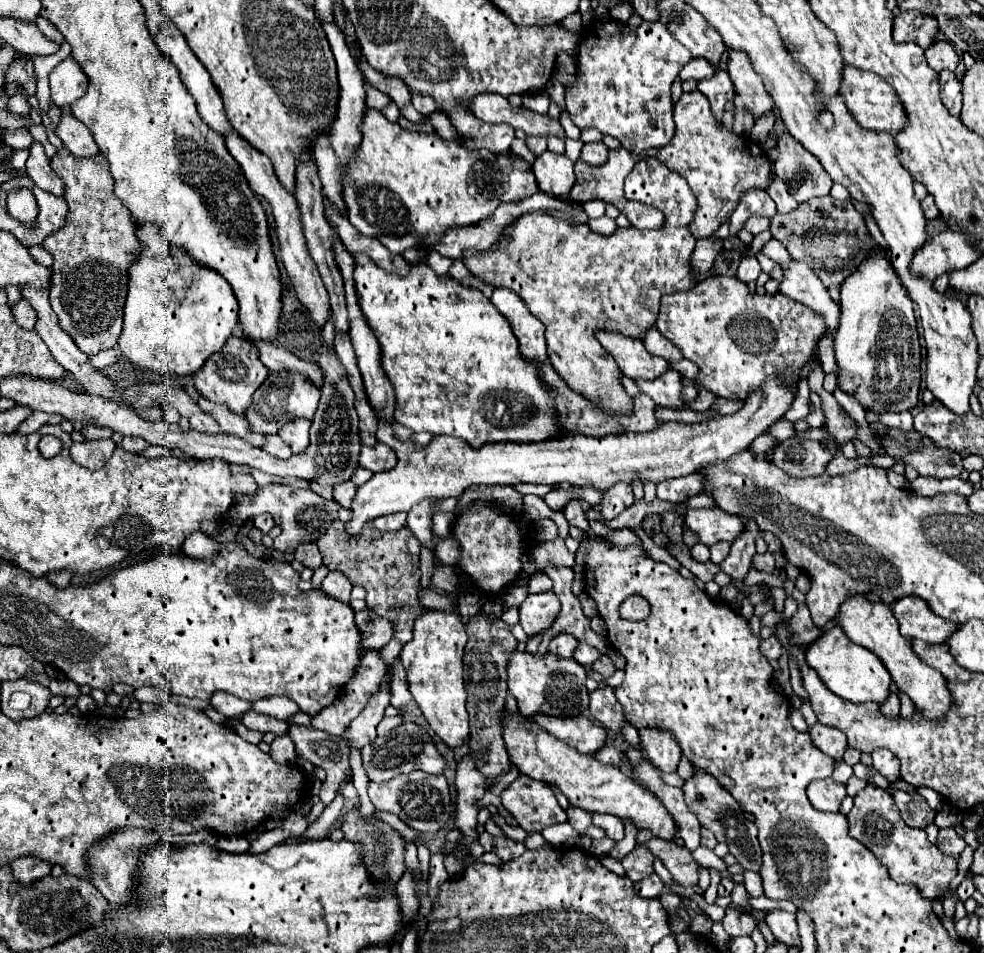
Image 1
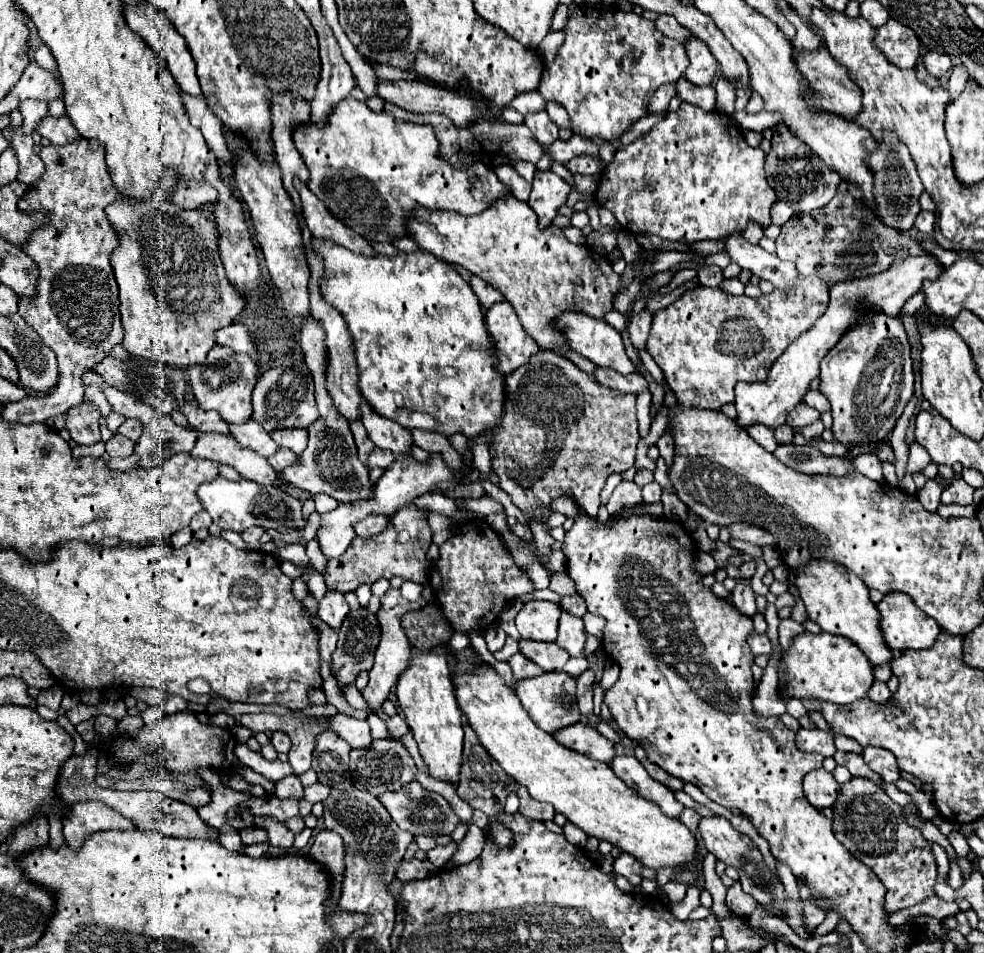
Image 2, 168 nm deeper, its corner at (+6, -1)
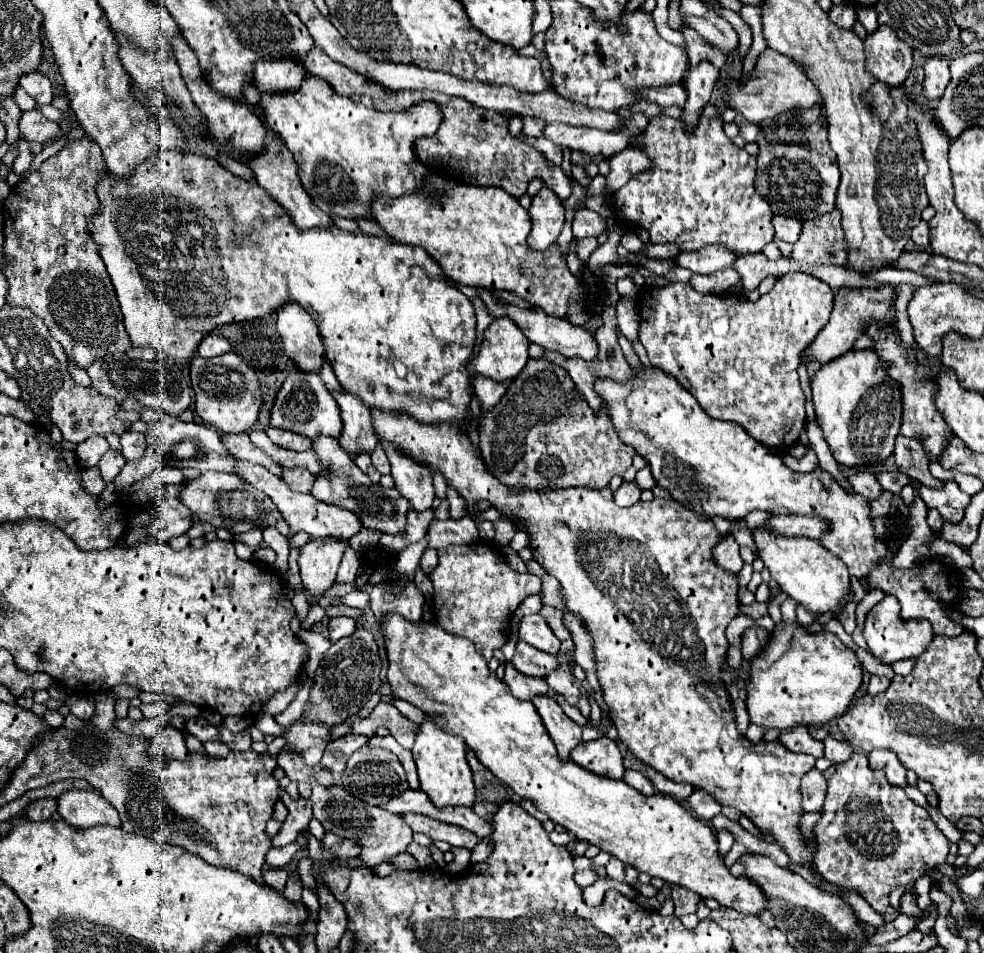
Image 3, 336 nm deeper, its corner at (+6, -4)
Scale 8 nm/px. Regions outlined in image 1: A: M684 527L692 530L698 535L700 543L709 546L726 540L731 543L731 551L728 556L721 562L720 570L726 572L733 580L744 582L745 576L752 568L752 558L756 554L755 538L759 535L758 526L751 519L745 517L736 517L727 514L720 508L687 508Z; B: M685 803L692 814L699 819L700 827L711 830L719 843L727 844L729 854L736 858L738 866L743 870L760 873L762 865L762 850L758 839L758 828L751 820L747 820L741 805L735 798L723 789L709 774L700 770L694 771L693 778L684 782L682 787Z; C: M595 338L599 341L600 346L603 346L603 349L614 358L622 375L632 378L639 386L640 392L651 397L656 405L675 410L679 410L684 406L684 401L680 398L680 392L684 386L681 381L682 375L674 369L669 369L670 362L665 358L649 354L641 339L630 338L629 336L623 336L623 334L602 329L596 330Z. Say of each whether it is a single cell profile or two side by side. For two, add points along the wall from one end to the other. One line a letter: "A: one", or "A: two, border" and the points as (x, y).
A: two, border (742, 517), (741, 520), (745, 527), (731, 543)
B: one
C: two, border (668, 369), (653, 379), (638, 378), (634, 380)

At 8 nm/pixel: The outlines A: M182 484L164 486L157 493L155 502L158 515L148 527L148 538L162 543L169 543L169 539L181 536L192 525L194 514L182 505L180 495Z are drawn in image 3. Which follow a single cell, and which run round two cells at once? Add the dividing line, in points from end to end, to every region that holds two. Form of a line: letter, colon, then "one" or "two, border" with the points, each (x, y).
A: one

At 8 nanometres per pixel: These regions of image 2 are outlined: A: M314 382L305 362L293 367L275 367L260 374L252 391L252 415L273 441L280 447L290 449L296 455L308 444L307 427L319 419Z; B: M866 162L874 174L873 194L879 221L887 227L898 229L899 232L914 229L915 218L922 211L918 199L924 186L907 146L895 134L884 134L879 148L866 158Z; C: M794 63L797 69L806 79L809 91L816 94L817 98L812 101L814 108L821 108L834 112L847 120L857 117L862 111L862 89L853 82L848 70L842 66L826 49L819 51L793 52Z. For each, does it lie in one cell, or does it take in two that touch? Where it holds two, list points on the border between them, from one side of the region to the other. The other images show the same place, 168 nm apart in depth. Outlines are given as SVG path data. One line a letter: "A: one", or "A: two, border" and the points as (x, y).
A: two, border (305, 428), (299, 426), (276, 428), (269, 433)
B: one
C: one

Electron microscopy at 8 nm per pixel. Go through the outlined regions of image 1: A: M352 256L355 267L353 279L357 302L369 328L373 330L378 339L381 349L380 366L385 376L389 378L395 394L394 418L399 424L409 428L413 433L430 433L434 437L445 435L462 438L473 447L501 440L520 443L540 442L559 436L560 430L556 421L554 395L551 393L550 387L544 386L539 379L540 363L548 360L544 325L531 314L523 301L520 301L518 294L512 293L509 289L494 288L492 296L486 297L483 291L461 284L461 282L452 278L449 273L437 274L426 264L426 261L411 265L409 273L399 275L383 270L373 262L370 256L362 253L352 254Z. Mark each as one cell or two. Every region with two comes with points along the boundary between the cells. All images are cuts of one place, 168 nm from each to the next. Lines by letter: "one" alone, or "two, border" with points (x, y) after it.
A: two, border (490, 297), (492, 305), (508, 321), (518, 344), (518, 352), (528, 360), (539, 363)

